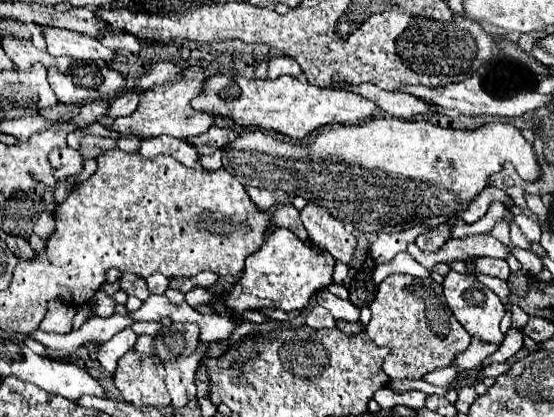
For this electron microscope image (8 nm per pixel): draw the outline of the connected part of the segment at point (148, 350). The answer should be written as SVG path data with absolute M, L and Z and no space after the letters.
M147 334L137 336L135 350L141 352L141 354L145 354L145 356L155 356L155 338L153 336L147 336Z

